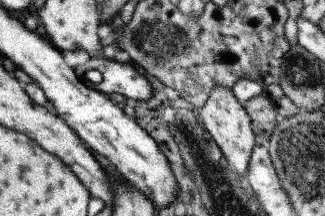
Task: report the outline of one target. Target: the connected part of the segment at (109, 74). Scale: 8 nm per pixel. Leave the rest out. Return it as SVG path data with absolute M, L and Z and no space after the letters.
M90 57L82 65L73 68L76 77L86 83L84 73L88 69L97 69L102 76L98 84L90 83L88 86L100 93L119 93L125 99L147 101L152 95L152 87L147 79L137 73L129 62L116 62L105 57Z

